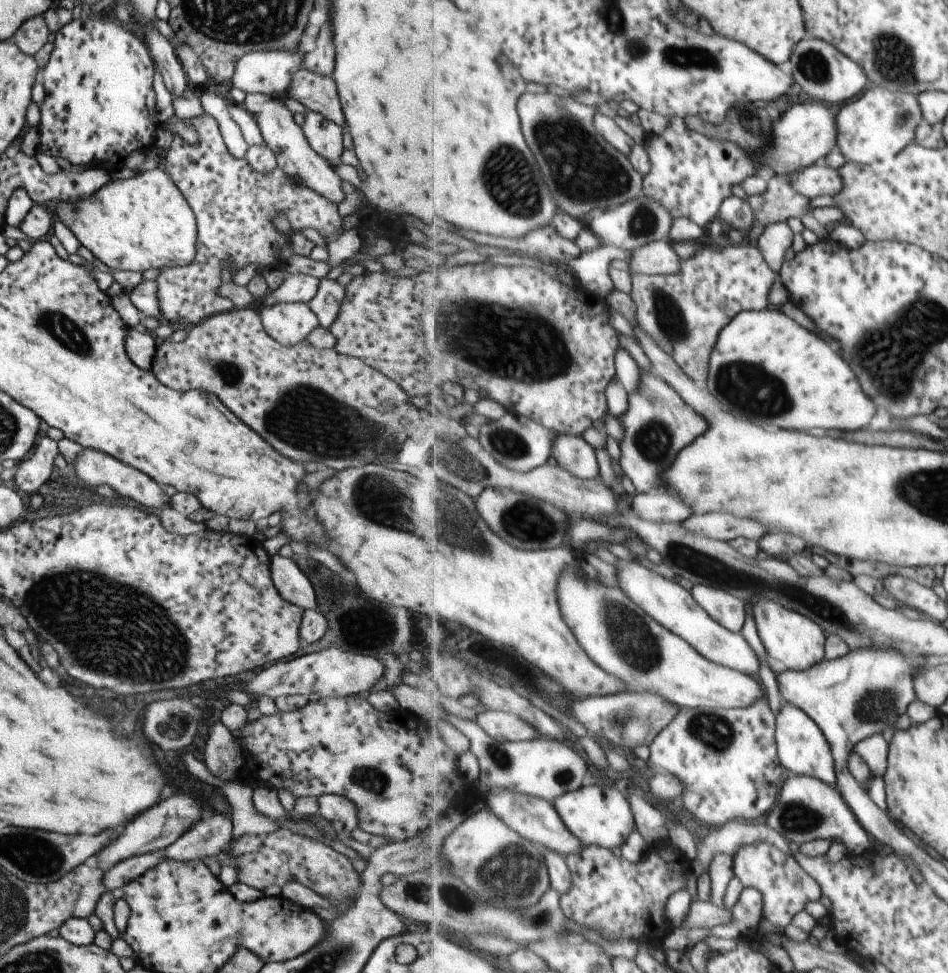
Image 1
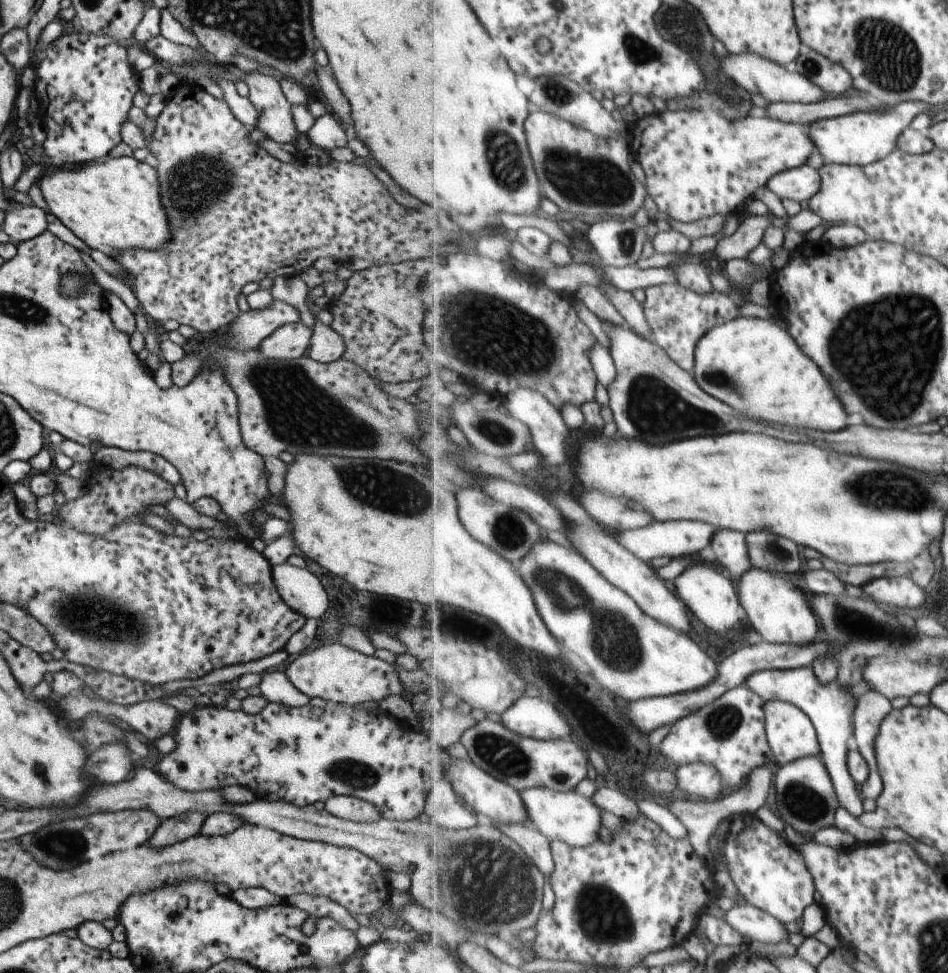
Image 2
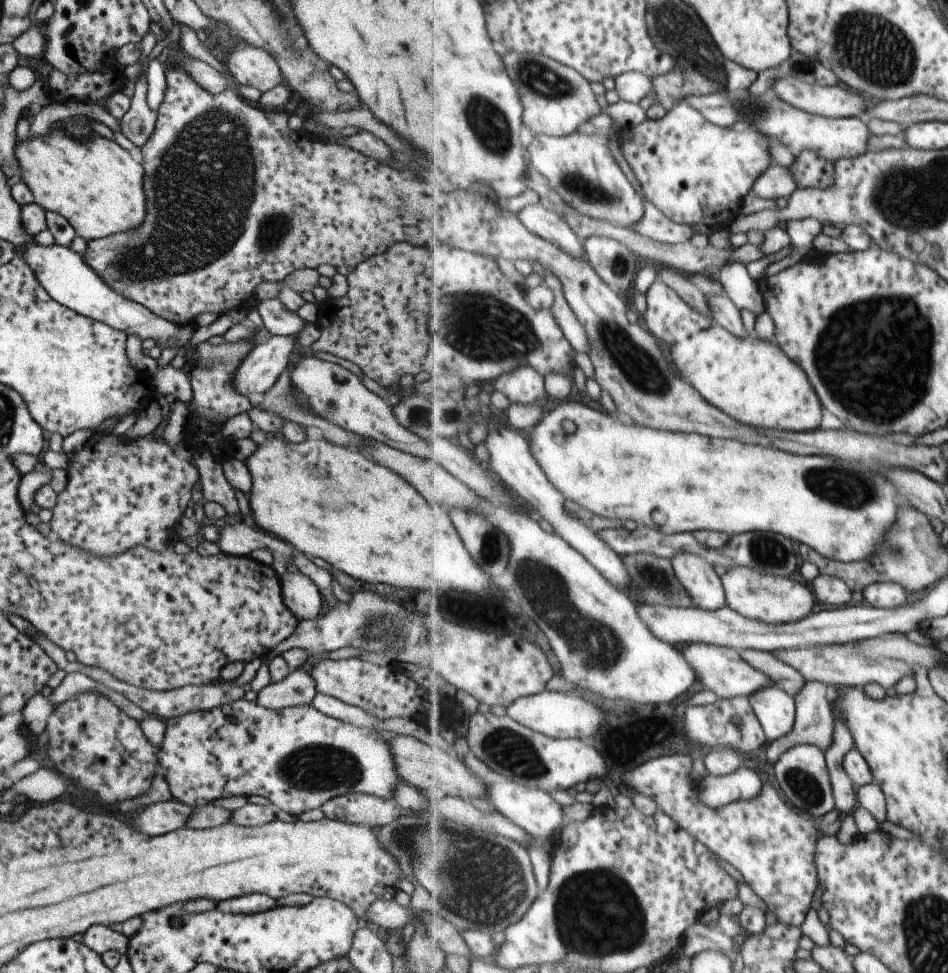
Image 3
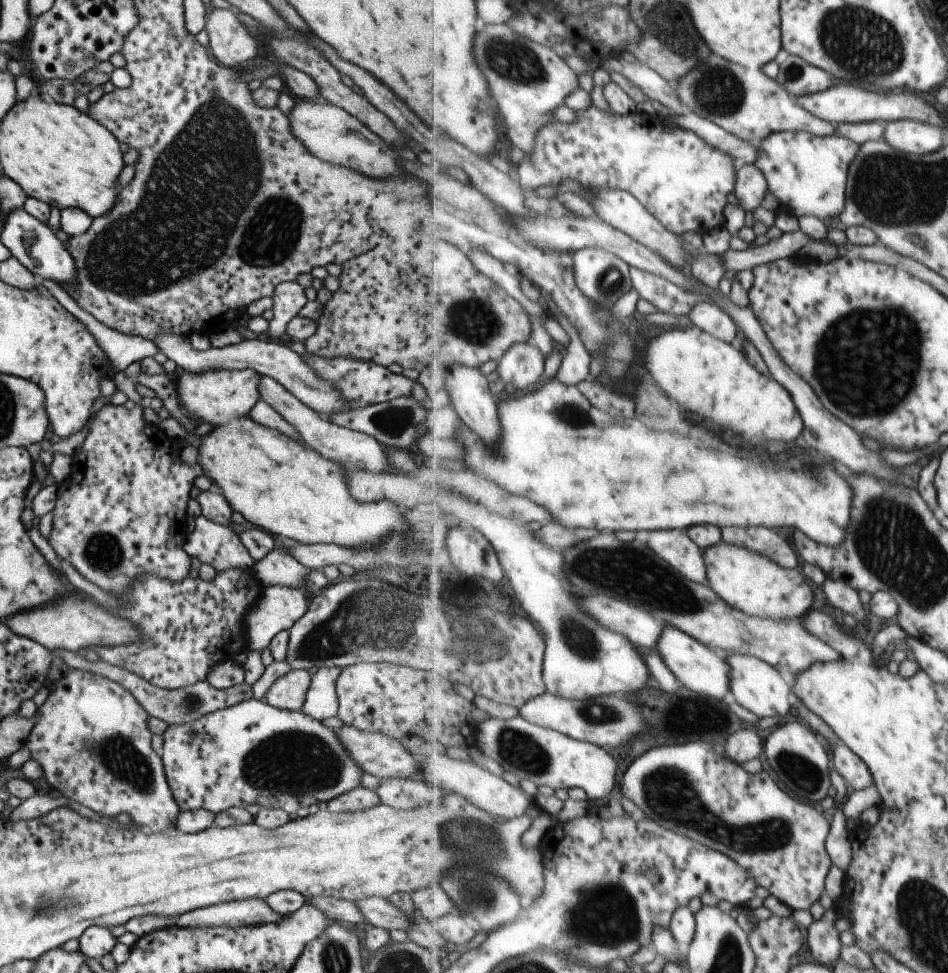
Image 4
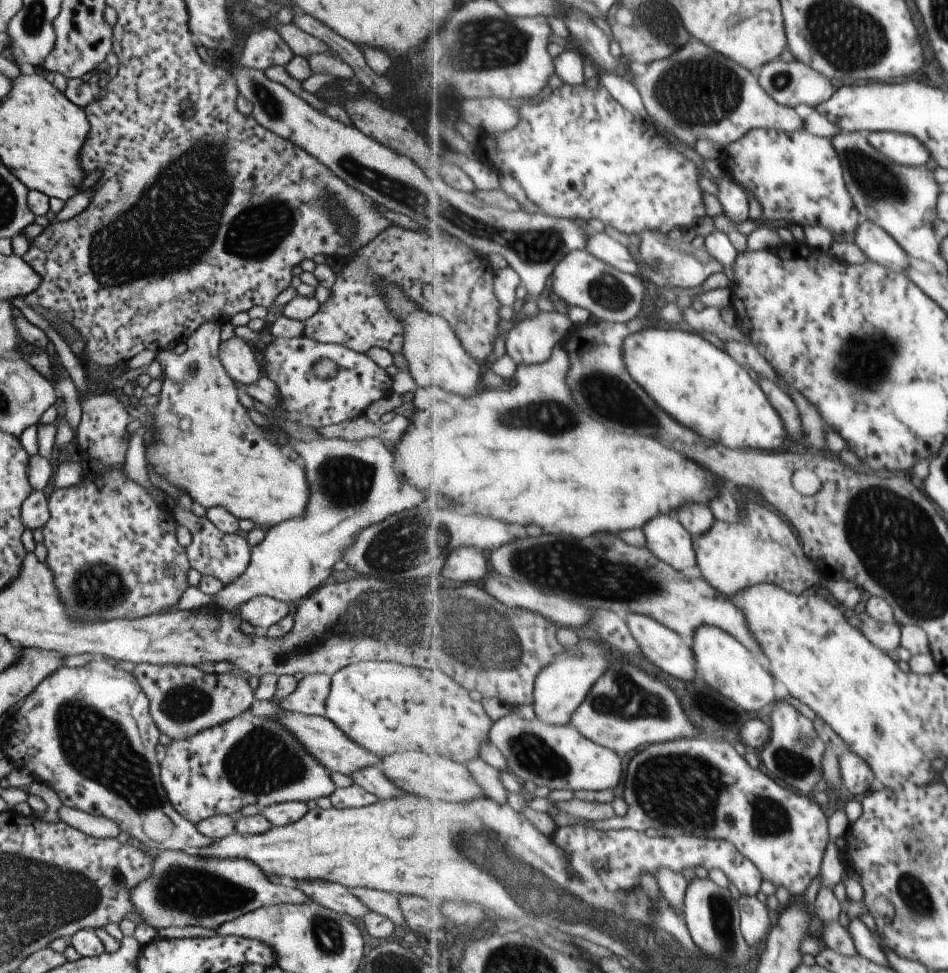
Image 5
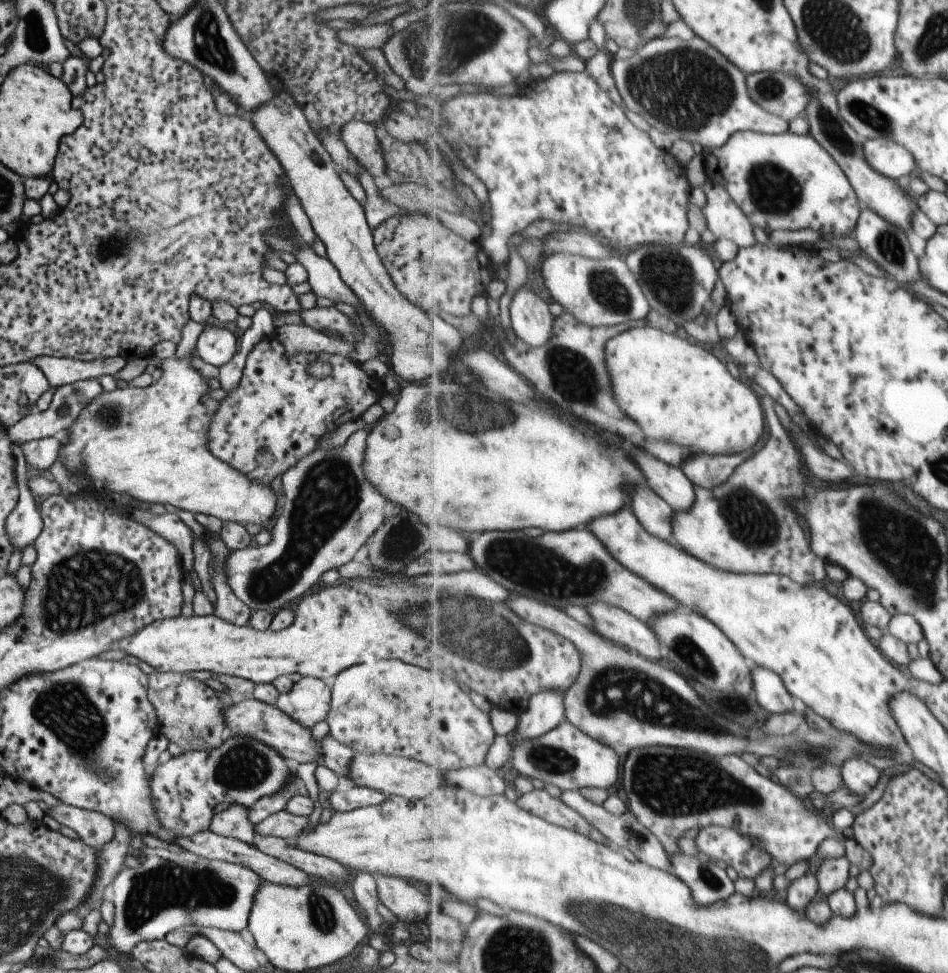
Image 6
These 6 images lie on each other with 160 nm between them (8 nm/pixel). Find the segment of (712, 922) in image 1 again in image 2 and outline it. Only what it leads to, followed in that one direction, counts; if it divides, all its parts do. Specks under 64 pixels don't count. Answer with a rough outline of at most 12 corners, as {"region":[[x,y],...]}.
{"region":[[749,904],[725,912],[725,922],[759,942],[786,942],[783,923]]}

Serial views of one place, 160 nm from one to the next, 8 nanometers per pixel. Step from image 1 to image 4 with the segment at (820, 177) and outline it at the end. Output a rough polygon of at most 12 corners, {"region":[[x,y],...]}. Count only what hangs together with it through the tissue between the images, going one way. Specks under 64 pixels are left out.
{"region":[[754,164],[738,170],[733,193],[746,213],[760,207],[767,179]]}

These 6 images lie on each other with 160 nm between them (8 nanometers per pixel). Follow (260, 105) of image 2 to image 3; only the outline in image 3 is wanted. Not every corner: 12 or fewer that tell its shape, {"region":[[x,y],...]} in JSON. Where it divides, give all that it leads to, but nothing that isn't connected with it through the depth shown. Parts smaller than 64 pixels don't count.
{"region":[[236,43],[225,66],[239,84],[263,94],[281,84],[272,56]]}

